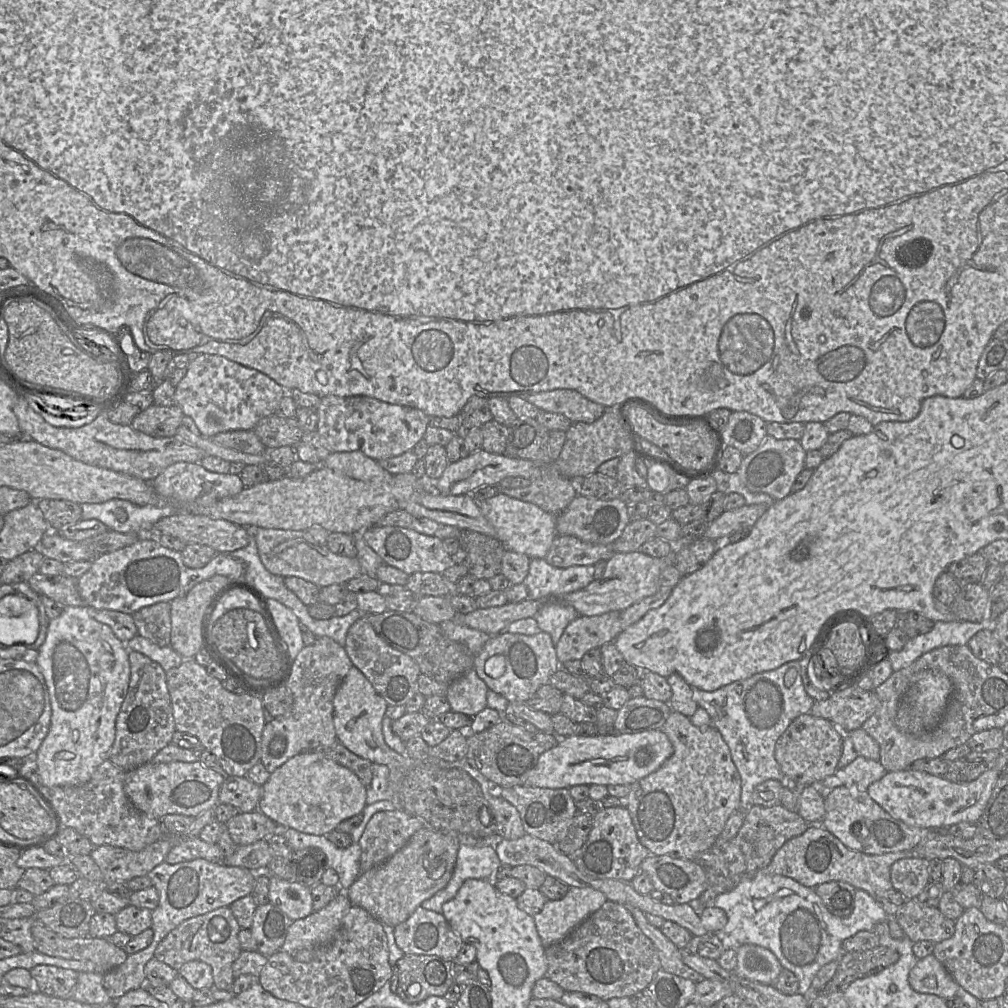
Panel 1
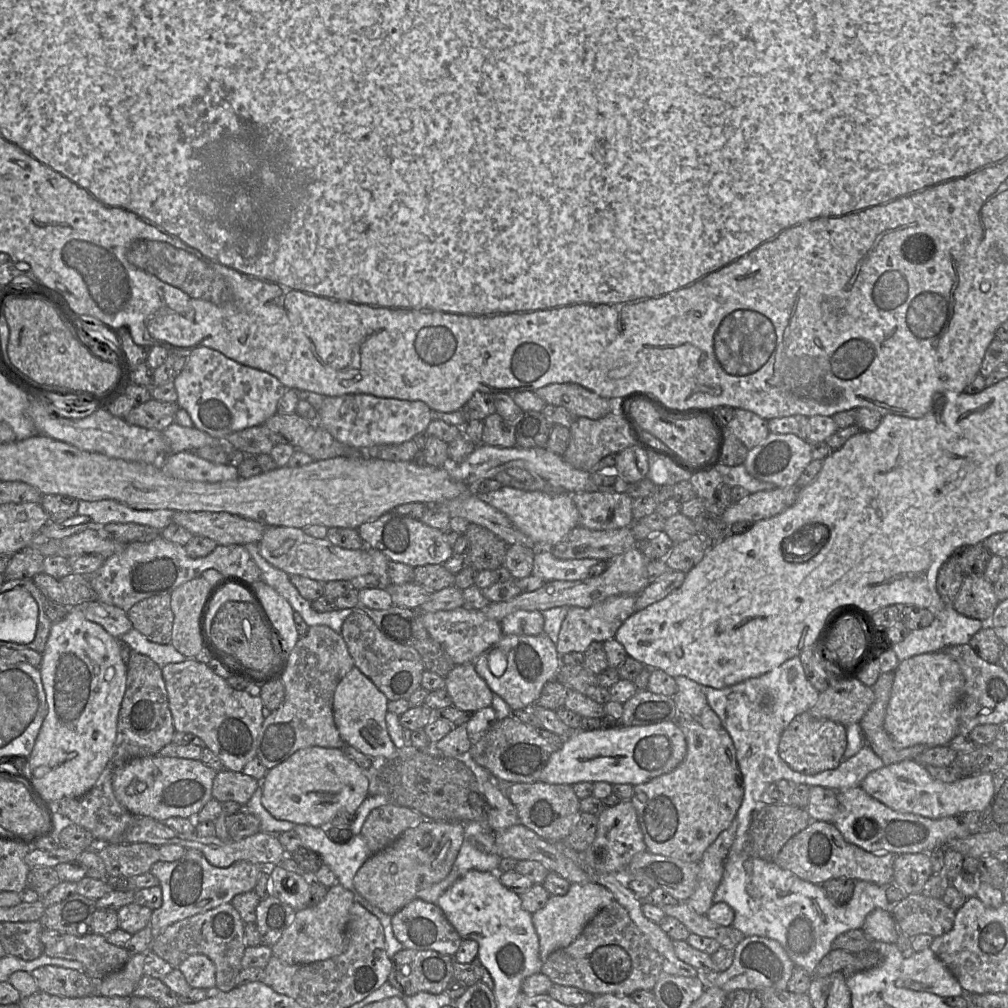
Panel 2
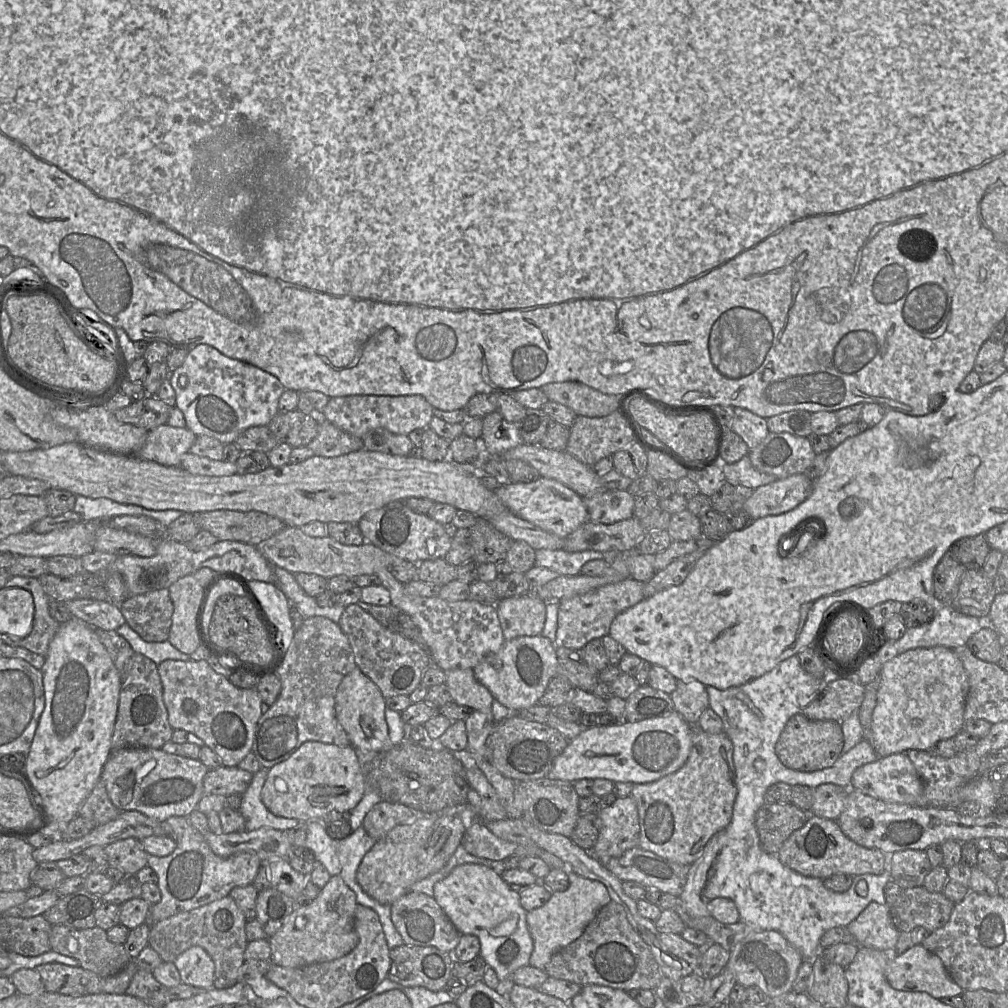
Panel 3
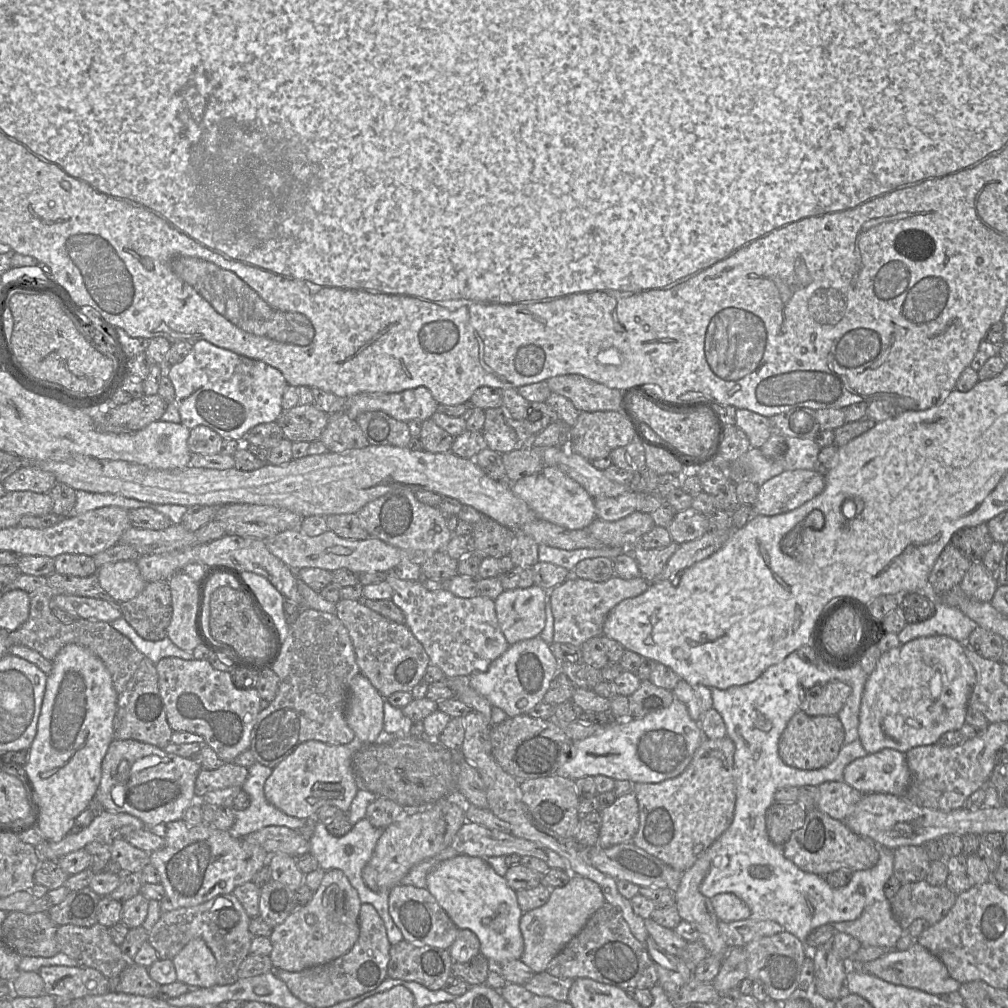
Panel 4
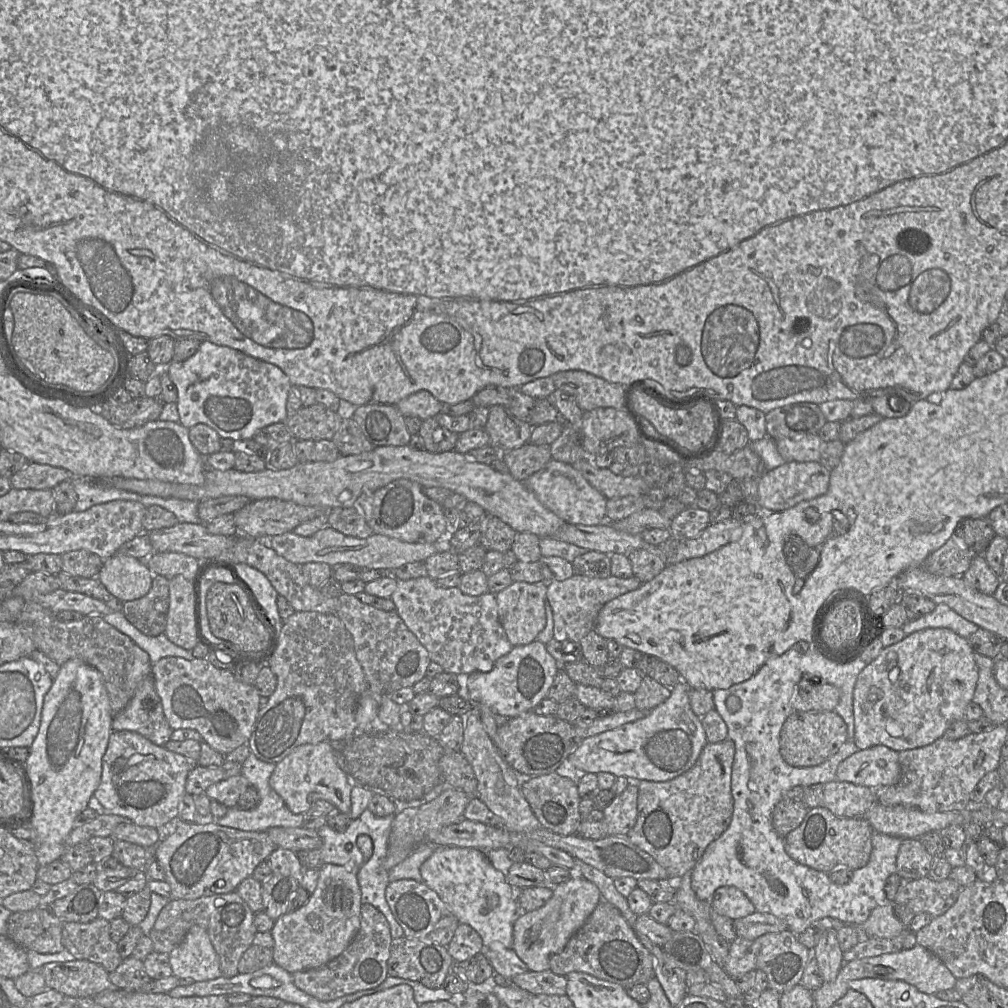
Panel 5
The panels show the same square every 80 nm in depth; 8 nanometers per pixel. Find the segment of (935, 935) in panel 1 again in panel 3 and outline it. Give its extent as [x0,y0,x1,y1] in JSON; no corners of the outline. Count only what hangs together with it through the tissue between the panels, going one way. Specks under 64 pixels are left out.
[890,886,955,932]

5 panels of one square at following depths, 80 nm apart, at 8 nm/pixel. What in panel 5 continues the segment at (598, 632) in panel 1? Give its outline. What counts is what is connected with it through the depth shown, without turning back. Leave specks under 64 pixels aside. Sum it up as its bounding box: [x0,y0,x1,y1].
[547,574,642,643]

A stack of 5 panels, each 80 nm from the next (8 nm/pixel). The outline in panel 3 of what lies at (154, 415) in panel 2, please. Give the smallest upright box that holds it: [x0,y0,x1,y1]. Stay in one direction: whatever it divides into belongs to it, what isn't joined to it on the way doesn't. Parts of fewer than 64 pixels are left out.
[114,396,173,431]

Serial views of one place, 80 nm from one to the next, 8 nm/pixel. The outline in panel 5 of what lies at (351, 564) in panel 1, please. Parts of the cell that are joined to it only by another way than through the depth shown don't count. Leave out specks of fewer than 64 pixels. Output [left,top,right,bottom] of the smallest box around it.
[267,524,448,570]

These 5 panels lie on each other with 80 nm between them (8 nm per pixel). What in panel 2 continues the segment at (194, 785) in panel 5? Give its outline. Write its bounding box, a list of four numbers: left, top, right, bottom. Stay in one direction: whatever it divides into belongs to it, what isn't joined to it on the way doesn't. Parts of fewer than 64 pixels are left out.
[212,769,259,807]

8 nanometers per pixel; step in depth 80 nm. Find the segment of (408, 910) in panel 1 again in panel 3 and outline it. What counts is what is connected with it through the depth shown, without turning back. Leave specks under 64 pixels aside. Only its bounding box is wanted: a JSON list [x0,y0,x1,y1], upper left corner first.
[356,814,465,906]

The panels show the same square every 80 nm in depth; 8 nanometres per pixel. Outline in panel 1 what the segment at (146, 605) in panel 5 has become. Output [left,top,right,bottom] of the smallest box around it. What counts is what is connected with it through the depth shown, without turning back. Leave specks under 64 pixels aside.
[132,602,170,647]

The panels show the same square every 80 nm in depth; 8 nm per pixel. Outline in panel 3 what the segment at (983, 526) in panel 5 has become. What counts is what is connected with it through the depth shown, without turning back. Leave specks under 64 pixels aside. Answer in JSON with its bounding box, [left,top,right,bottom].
[950,534,990,569]

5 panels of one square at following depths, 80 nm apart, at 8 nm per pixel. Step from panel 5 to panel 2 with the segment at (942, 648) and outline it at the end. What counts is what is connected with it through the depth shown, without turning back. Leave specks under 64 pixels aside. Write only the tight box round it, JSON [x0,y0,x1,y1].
[884,651,964,748]

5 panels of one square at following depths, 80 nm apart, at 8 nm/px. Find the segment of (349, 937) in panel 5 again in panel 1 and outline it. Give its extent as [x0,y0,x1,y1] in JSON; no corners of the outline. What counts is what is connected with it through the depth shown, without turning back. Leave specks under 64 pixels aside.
[280,891,351,962]

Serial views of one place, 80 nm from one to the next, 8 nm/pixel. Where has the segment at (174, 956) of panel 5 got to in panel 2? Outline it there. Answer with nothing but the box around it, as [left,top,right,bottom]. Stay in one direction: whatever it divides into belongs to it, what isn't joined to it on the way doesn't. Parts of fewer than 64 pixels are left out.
[178,954,215,989]

